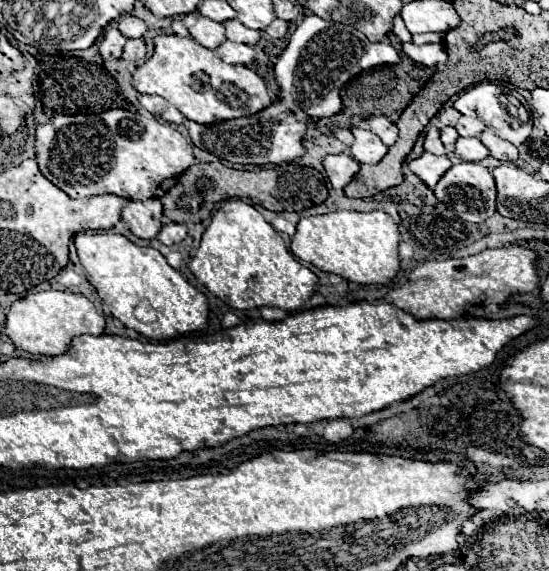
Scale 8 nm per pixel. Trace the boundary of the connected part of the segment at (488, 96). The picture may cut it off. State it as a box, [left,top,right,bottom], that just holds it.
[453,81,533,145]

